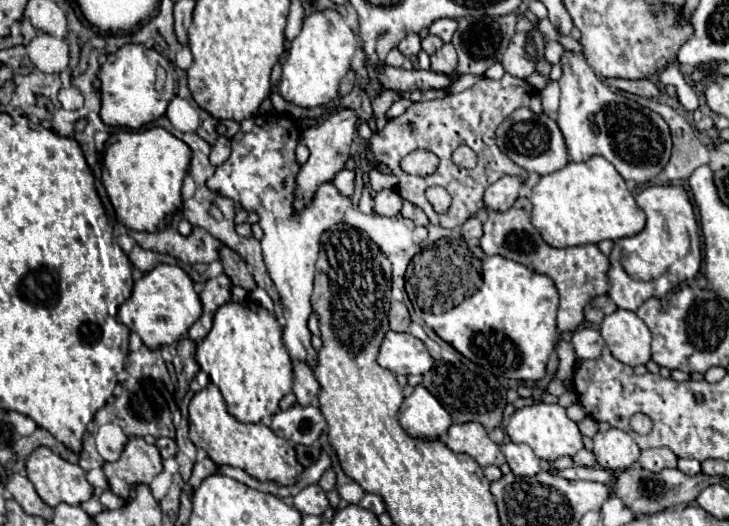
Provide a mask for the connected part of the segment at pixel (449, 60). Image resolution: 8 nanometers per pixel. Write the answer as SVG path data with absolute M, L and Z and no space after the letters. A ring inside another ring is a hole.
M444 44L430 56L432 70L440 72L440 74L452 74L456 70L456 60L458 60L458 56L456 56L456 50L452 44Z

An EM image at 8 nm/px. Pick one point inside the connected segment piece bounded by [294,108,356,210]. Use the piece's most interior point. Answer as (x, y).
(329, 143)

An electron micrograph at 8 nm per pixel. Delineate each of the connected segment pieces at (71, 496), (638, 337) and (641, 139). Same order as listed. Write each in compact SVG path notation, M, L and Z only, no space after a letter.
M40 446L30 454L30 458L26 462L26 472L28 472L28 480L34 484L38 496L52 508L60 502L82 504L92 496L92 486L86 480L86 472L78 464L70 464L68 460L60 458L46 446Z
M616 310L604 316L600 334L612 356L628 366L646 364L650 360L650 330L630 310Z
M566 50L560 64L562 78L558 84L562 96L556 122L564 134L570 158L574 162L586 162L592 156L604 156L624 180L636 180L642 184L654 178L668 164L672 150L670 130L662 116L624 98L620 92L606 88L580 52Z

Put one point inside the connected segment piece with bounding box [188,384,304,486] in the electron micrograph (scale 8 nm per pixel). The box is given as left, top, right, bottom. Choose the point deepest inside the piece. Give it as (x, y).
(254, 448)

